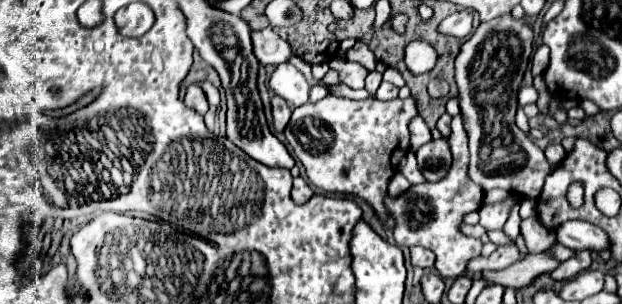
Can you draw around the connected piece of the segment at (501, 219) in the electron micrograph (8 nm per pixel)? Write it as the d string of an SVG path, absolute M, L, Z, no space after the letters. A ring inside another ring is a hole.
M500 202L500 204L486 204L480 208L480 224L490 232L490 230L502 230L504 222L508 220L508 210L510 202Z

